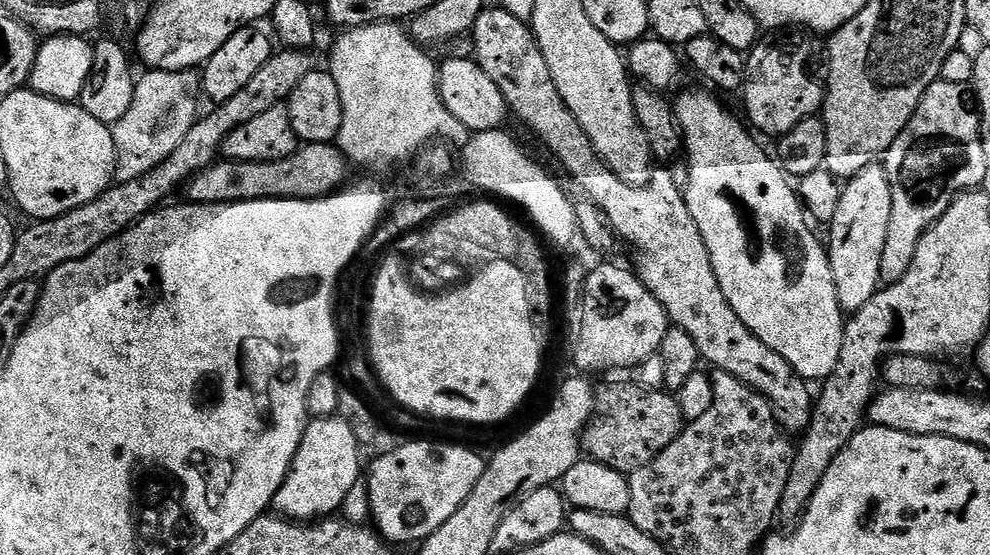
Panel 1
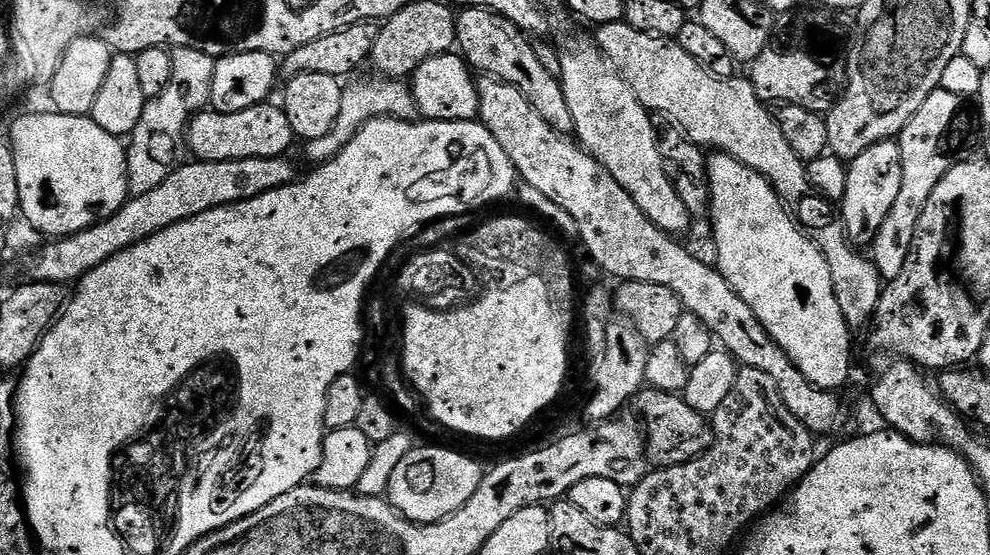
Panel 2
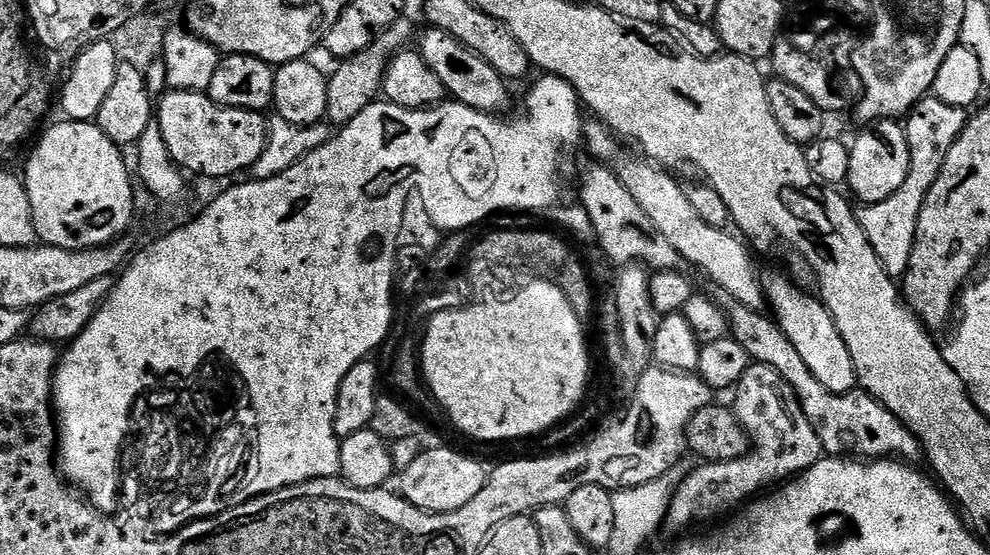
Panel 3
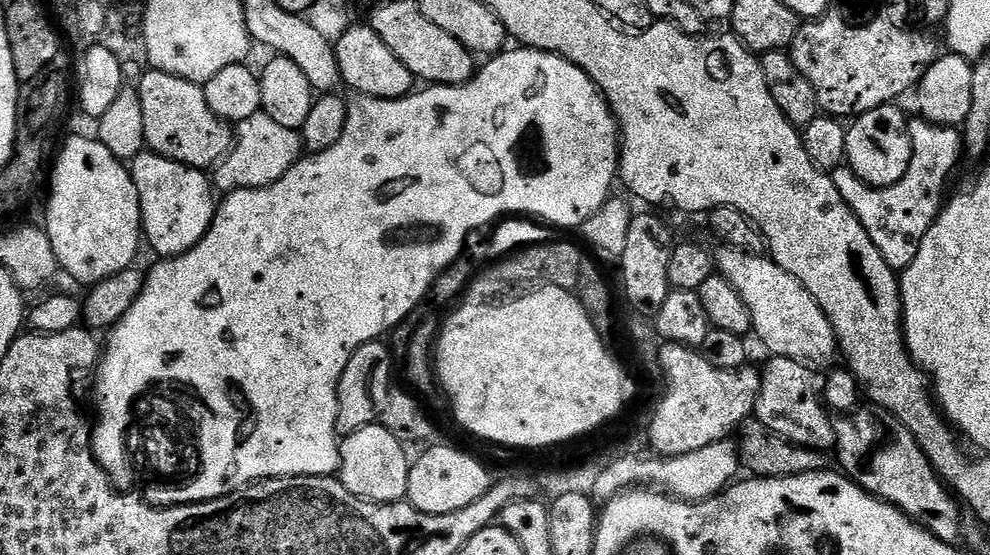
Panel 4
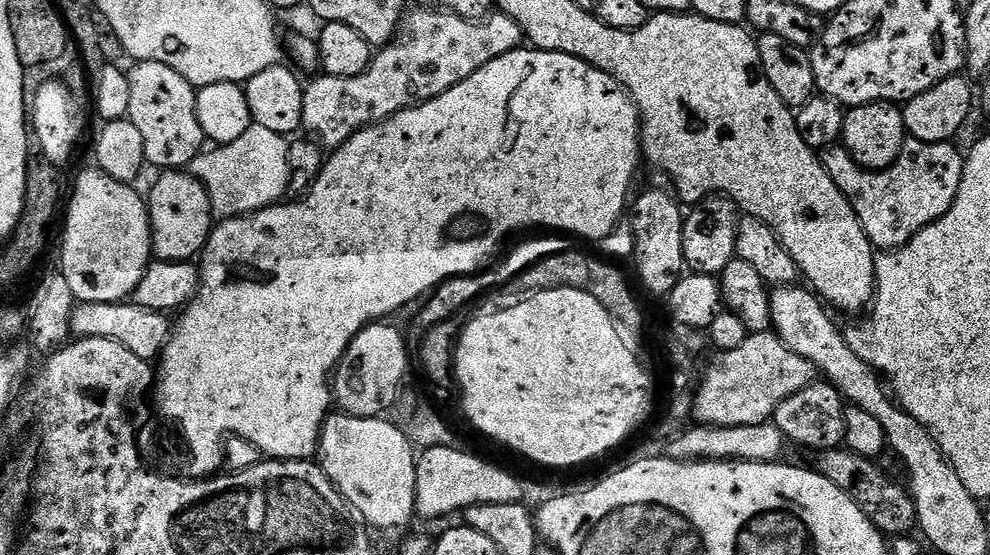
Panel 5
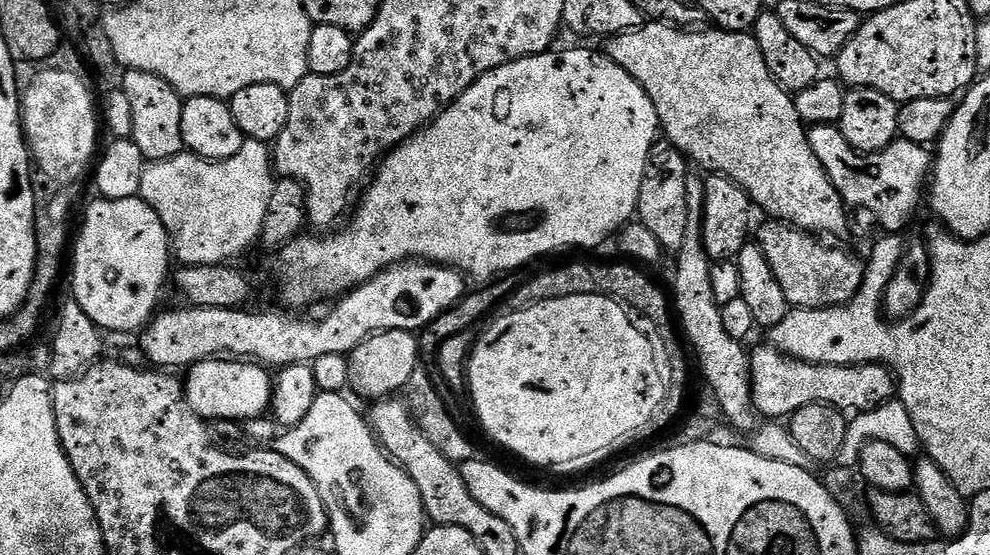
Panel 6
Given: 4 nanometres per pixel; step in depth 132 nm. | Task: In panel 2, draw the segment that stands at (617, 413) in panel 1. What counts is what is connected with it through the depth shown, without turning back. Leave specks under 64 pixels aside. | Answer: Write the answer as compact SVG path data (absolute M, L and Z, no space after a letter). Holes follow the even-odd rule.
M641 390L634 397L640 411L644 433L644 447L648 463L653 469L688 464L708 451L712 444L712 425L705 413L694 410L684 401L683 395L655 390Z

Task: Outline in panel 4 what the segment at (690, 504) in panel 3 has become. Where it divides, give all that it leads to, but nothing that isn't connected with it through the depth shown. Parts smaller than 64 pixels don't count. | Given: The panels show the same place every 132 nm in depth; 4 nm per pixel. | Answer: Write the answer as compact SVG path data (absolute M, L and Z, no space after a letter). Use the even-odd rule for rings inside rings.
M772 356L769 361L760 374L755 419L794 444L821 450L835 449L836 425L822 399L822 384L819 379L816 381L812 373L815 371L807 363L781 356Z

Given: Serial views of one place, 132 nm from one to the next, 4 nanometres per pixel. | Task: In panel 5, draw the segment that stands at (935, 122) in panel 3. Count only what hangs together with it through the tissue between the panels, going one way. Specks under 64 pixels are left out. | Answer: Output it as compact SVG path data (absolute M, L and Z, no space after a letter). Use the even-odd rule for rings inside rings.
M913 138L905 139L898 158L888 168L879 170L865 170L860 167L859 162L854 159L843 146L833 146L823 153L824 169L830 178L834 178L834 186L842 190L842 194L850 202L854 214L858 214L858 222L862 222L862 230L870 241L873 249L895 250L906 246L914 234L918 234L930 222L942 218L950 206L954 206L956 195L962 182L964 173L964 161L966 159L963 151L955 148L955 143L942 141L926 142Z

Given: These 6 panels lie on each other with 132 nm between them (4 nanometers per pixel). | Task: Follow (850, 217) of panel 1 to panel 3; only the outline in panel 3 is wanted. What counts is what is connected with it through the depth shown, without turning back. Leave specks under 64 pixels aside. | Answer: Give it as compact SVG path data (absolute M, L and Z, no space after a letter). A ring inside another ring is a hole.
M878 120L871 125L872 132L864 132L856 141L850 144L850 174L848 175L847 187L852 188L851 195L857 196L860 204L873 204L882 202L906 182L906 174L910 170L910 146L908 145L908 134L903 123L895 120Z

